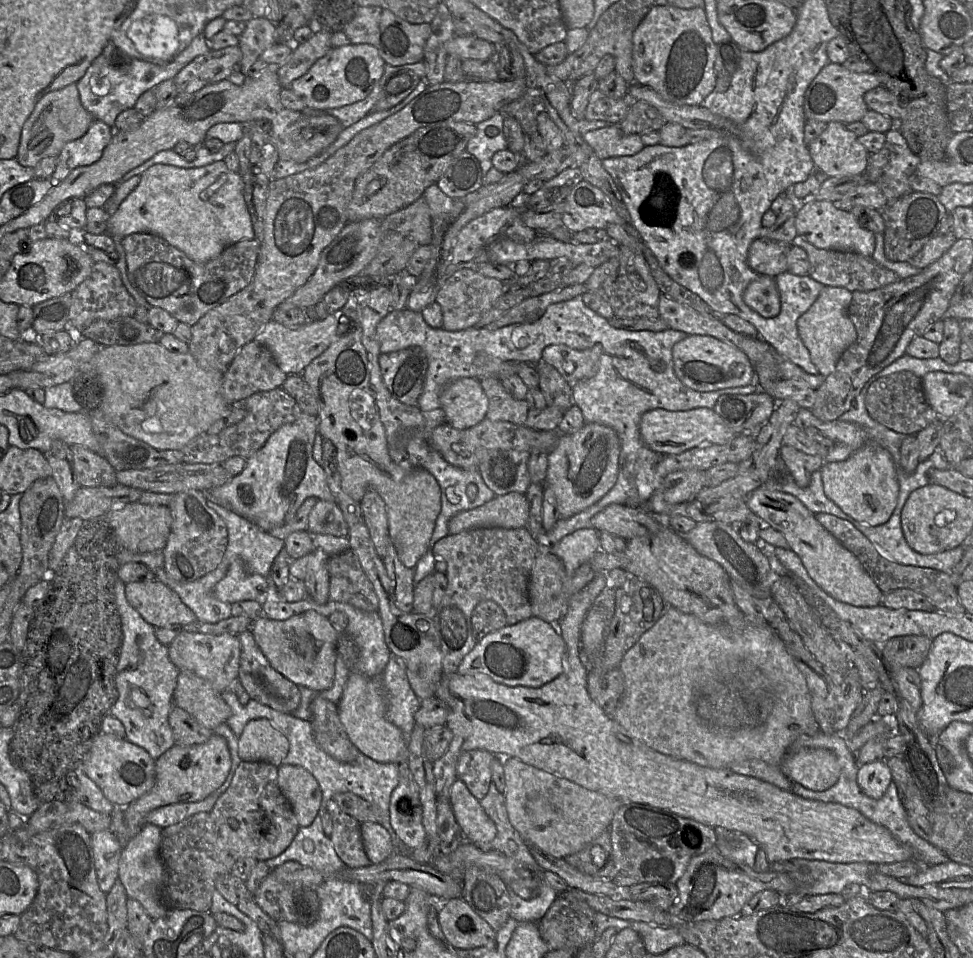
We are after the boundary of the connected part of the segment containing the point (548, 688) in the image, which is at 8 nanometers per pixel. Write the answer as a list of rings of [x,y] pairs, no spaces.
[[[600,573],[569,598],[567,611],[556,624],[566,645],[564,671],[551,682],[539,688],[510,687],[499,684],[486,675],[460,675],[456,672],[443,676],[435,697],[448,706],[446,726],[452,731],[453,739],[446,753],[433,762],[436,799],[437,797],[450,798],[451,787],[458,779],[457,763],[464,752],[486,750],[495,756],[504,754],[517,758],[533,767],[623,803],[651,805],[694,819],[709,827],[722,827],[746,834],[765,851],[770,864],[794,859],[823,860],[833,863],[863,862],[871,865],[915,860],[912,848],[900,843],[886,827],[872,822],[856,809],[837,803],[805,799],[771,783],[737,774],[729,769],[708,768],[673,758],[637,740],[631,739],[630,743],[618,740],[616,732],[625,731],[607,716],[588,694],[589,661],[584,660],[580,648],[582,622],[596,597],[607,587],[606,573]]]

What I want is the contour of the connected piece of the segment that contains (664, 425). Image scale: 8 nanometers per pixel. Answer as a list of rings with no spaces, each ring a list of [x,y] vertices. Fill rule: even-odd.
[[[704,407],[688,411],[649,410],[640,419],[640,434],[645,445],[657,454],[680,454],[704,445],[723,445],[736,436],[713,409]]]

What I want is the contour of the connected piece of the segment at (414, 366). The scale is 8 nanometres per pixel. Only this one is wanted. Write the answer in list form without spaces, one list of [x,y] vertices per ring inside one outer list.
[[[419,347],[381,353],[379,366],[391,395],[403,404],[418,406],[428,367],[427,356]]]

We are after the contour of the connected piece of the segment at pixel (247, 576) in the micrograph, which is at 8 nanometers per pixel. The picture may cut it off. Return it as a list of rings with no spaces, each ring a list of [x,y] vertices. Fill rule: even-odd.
[[[240,558],[231,562],[225,577],[214,588],[214,596],[229,604],[250,600],[263,605],[267,593],[268,578],[248,573]]]

